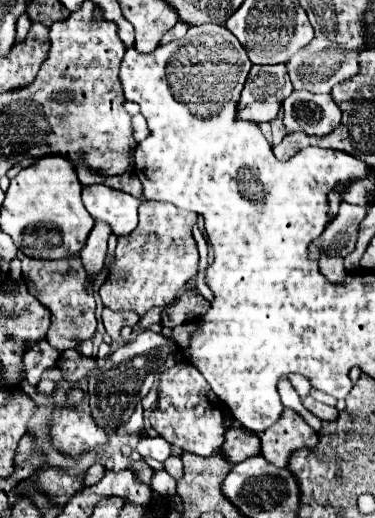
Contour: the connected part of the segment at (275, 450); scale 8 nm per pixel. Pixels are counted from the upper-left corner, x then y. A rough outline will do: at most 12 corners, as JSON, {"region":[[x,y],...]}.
{"region":[[291,408],[259,432],[261,454],[287,466],[293,450],[313,446],[315,430]]}

